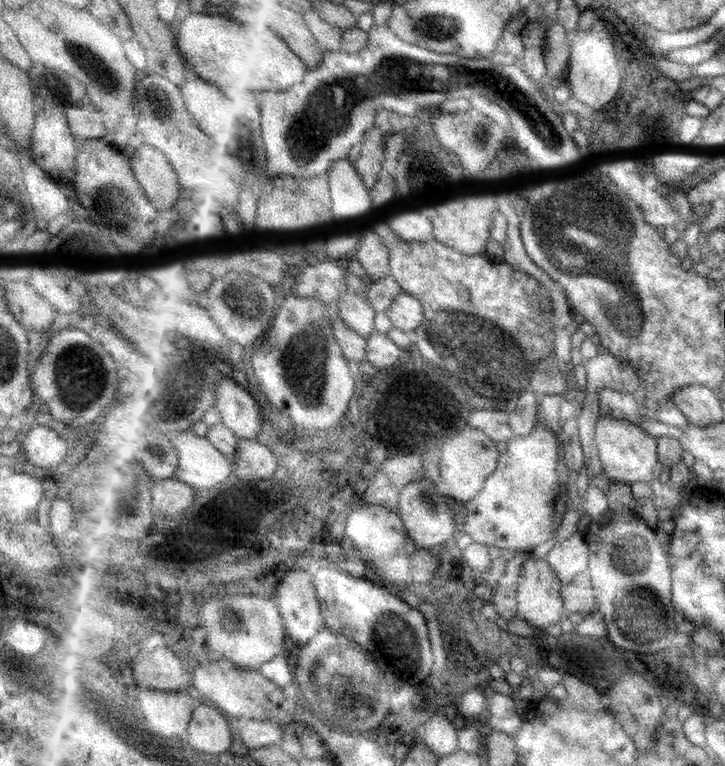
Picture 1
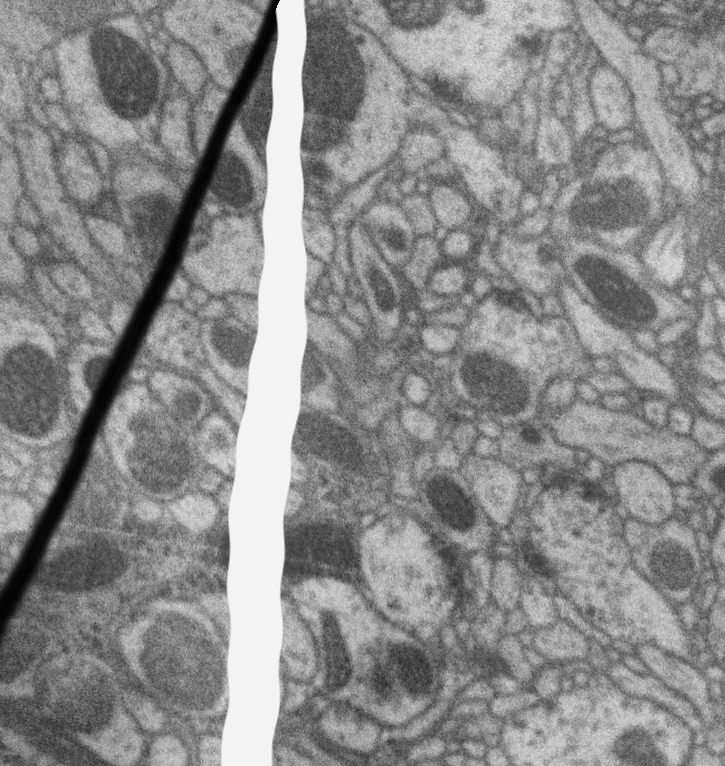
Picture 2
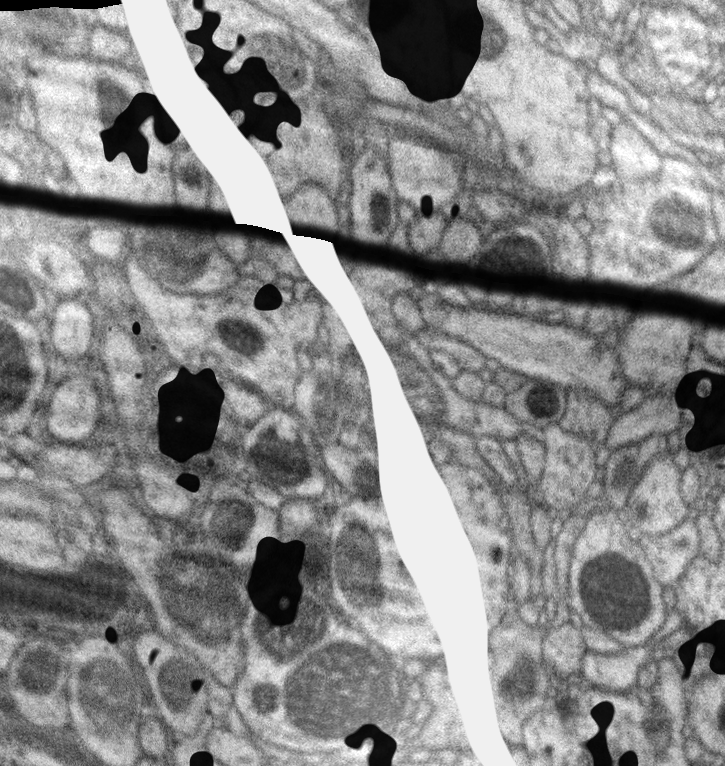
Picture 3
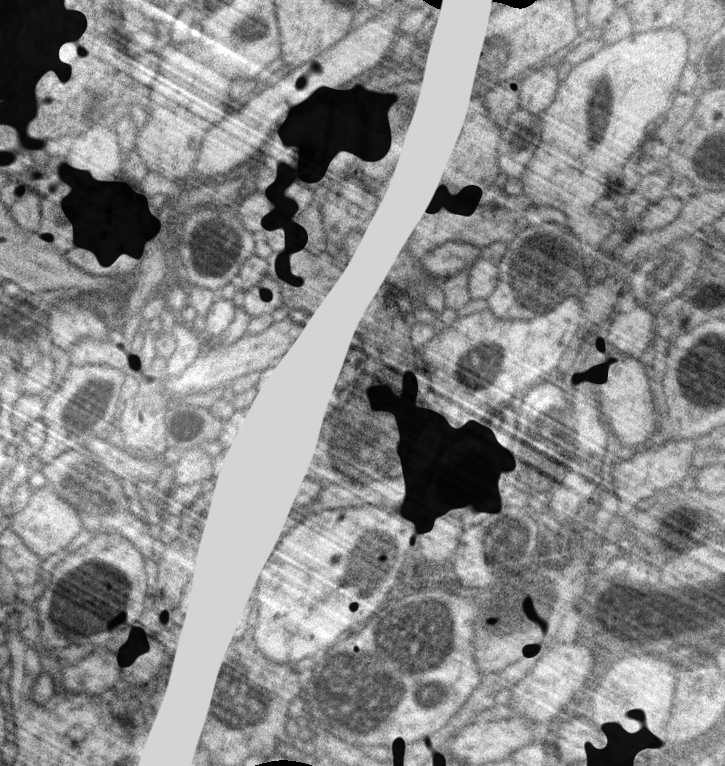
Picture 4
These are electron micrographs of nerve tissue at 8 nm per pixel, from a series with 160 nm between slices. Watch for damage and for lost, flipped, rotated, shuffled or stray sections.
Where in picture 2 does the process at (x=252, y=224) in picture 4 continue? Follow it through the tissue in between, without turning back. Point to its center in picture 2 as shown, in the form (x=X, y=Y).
(x=453, y=210)

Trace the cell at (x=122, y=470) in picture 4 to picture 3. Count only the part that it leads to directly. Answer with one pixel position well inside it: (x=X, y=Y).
(x=649, y=417)

